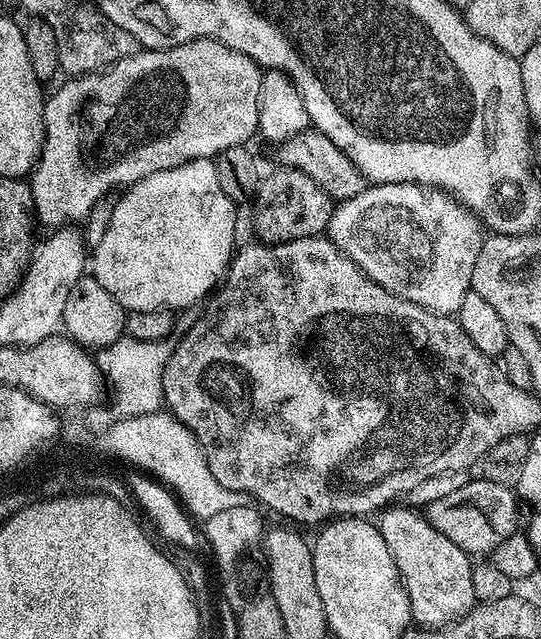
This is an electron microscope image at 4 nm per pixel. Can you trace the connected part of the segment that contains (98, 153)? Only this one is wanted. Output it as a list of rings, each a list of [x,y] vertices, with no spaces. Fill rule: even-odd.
[[[196,39],[178,47],[167,47],[164,51],[141,49],[136,55],[112,63],[103,71],[94,71],[92,75],[79,75],[65,81],[69,83],[63,84],[53,96],[50,94],[45,100],[45,140],[41,146],[41,155],[28,180],[29,192],[33,194],[32,210],[35,212],[36,222],[40,226],[42,223],[45,227],[51,227],[49,229],[65,229],[70,225],[77,225],[77,222],[80,224],[91,213],[91,207],[95,201],[104,195],[128,189],[140,179],[151,177],[151,173],[170,171],[184,163],[209,161],[223,149],[248,144],[250,142],[248,139],[258,134],[257,106],[262,74],[262,68],[252,63],[247,56],[232,51],[230,47],[225,47],[221,43],[216,43],[214,39]]]

